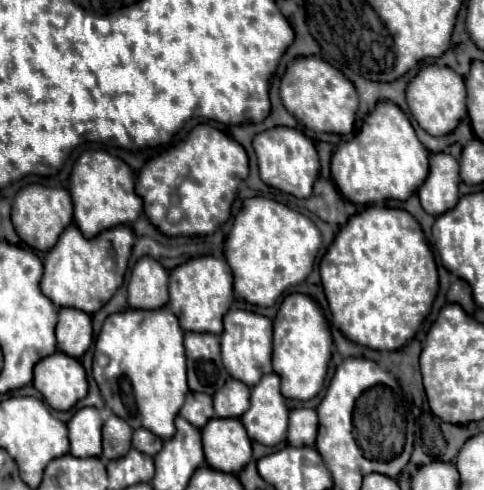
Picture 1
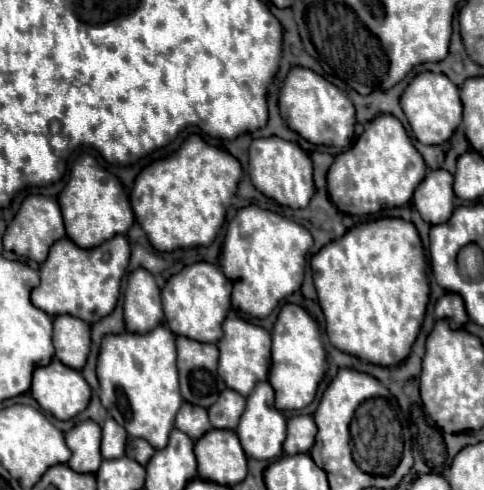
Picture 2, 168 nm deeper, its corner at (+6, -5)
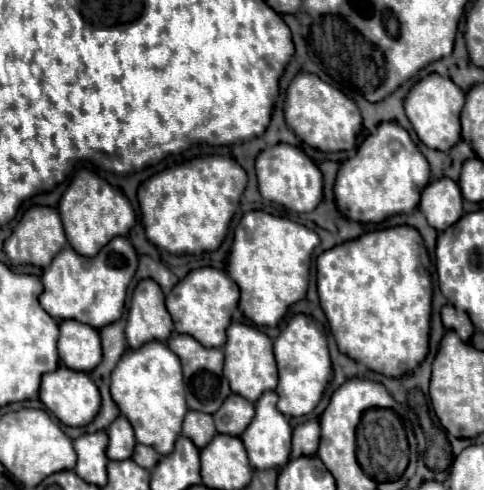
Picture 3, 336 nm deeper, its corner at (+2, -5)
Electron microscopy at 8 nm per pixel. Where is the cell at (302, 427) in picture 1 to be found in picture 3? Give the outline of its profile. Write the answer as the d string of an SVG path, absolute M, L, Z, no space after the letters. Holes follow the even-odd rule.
M318 420L302 422L294 428L294 444L292 444L292 458L298 456L314 456L320 442L320 424Z

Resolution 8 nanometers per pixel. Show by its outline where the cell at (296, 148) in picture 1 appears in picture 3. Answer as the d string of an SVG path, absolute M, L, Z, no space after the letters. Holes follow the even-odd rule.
M276 144L262 150L256 156L256 176L258 190L262 198L282 204L294 212L312 212L322 200L322 172L318 166L296 146Z

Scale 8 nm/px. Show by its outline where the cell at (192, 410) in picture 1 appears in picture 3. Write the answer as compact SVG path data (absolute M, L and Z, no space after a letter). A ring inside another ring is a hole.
M188 410L182 424L182 434L188 436L198 448L204 448L216 434L212 416L206 416L204 412Z

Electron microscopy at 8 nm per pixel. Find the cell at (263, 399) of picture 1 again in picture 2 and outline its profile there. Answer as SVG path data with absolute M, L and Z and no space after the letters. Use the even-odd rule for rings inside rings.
M268 382L256 384L254 392L248 396L246 412L242 414L242 420L236 428L240 444L246 452L246 456L250 456L250 458L270 460L270 458L282 456L282 442L286 438L286 418L272 404L274 404L274 390L270 388L270 384Z

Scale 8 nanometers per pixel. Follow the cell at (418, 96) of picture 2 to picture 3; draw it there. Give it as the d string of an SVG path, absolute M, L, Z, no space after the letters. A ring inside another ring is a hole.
M428 74L410 88L404 108L418 138L434 150L450 150L460 140L460 112L464 106L464 92L446 76Z

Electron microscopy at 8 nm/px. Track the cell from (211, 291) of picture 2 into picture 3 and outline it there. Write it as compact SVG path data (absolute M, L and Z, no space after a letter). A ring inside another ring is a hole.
M204 266L192 270L184 280L180 280L172 292L166 296L166 308L174 320L174 330L196 338L202 346L222 346L226 342L226 328L232 318L232 310L238 304L238 286L234 280L218 268Z

